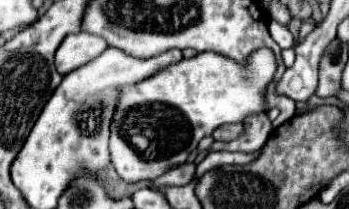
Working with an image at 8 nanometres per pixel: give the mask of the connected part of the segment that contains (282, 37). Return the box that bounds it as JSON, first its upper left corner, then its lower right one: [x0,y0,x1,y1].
[268,18,294,48]

